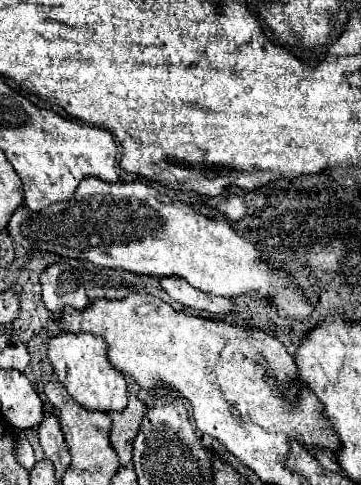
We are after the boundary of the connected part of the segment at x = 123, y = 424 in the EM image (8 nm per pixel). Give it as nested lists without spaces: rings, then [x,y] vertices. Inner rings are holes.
[[[130,395],[126,409],[118,413],[110,413],[112,417],[110,443],[118,453],[122,467],[126,467],[132,461],[132,441],[138,434],[138,425],[146,415],[146,409],[148,407],[136,395]]]

